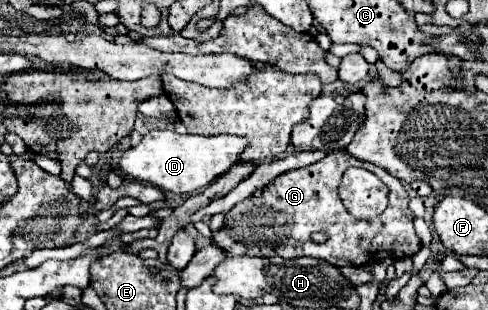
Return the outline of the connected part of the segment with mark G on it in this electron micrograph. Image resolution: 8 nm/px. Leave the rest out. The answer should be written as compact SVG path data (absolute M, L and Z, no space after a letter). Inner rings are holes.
M330 152L320 162L306 168L288 170L274 178L268 186L254 192L250 198L238 202L224 216L224 226L212 232L212 244L226 252L228 258L234 256L258 256L258 258L300 258L314 256L324 258L332 266L366 266L384 258L406 258L420 250L420 238L412 226L414 214L408 210L408 194L402 182L386 170L360 162L348 152ZM350 166L360 166L370 170L389 189L388 208L370 220L354 218L342 204L338 196L338 186L342 174ZM316 230L326 230L328 240L324 244L314 244L310 234Z

